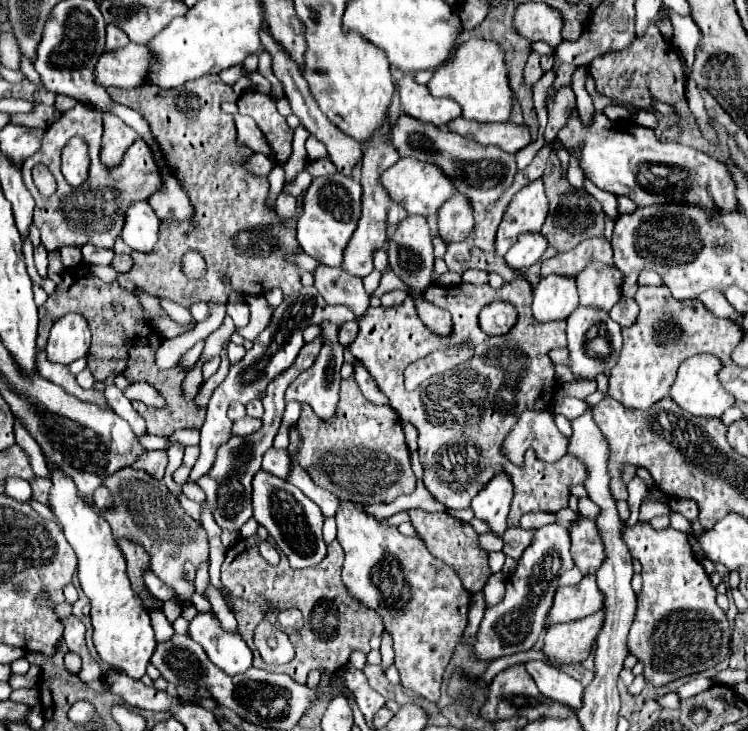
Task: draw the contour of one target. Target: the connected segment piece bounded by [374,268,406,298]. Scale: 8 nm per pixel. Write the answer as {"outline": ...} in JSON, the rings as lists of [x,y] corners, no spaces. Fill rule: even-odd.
{"outline":[[[388,268],[388,270],[384,270],[382,272],[382,280],[380,280],[380,286],[374,290],[374,296],[382,296],[382,294],[386,294],[386,292],[390,292],[390,290],[394,290],[394,288],[400,288],[400,290],[406,290],[406,286],[400,282],[400,278],[396,278],[394,276],[394,272]]]}

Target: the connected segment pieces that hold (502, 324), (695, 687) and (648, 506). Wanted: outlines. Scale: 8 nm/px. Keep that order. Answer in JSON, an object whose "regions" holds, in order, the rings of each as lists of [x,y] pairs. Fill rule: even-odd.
{"regions":[[[[506,302],[488,304],[480,312],[480,328],[492,336],[502,336],[502,334],[510,332],[510,328],[516,324],[516,320],[518,320],[518,312],[514,312],[514,306],[506,304]]],[[[696,676],[677,691],[680,698],[689,698],[703,692],[713,685],[712,679]]],[[[643,501],[640,506],[639,522],[648,522],[656,516],[668,515],[671,508],[661,502]]]]}

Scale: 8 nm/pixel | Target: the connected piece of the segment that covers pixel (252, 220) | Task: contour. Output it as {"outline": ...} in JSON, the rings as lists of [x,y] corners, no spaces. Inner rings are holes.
{"outline":[[[214,74],[200,76],[182,88],[108,88],[108,94],[114,102],[130,106],[148,120],[154,140],[196,208],[194,226],[192,222],[164,220],[154,252],[142,254],[134,250],[130,254],[134,264],[120,276],[120,288],[126,292],[142,290],[156,298],[168,298],[184,308],[190,308],[194,302],[226,304],[230,290],[256,296],[272,288],[280,288],[284,296],[298,292],[302,288],[300,268],[288,260],[288,254],[300,252],[296,222],[298,216],[302,216],[304,194],[298,196],[294,220],[278,220],[278,212],[266,202],[270,192],[268,180],[252,176],[242,168],[242,158],[250,156],[252,150],[236,144],[234,120],[220,108],[222,102],[238,100],[234,88]],[[190,248],[198,250],[206,260],[206,276],[202,280],[188,280],[180,270],[180,258]],[[224,274],[230,276],[230,286],[222,282]]]}

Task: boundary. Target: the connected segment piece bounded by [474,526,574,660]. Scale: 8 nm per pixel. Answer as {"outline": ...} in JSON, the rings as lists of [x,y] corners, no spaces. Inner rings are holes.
{"outline":[[[566,526],[538,528],[532,544],[518,560],[516,572],[506,580],[506,594],[502,602],[486,608],[484,620],[478,630],[478,644],[474,646],[474,654],[482,660],[490,660],[530,650],[544,630],[550,604],[554,602],[554,592],[558,588],[558,578],[572,566],[574,562],[570,556],[570,536]]]}

